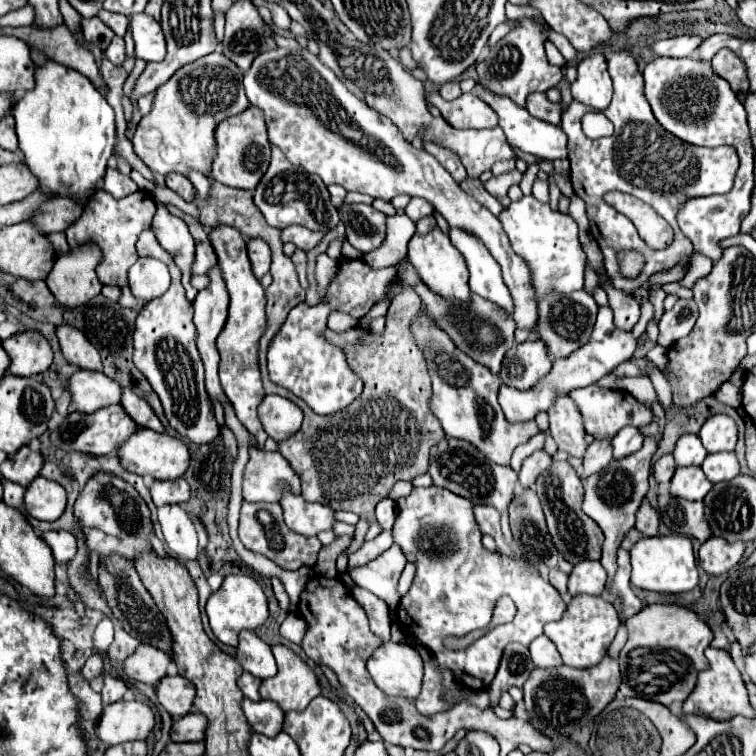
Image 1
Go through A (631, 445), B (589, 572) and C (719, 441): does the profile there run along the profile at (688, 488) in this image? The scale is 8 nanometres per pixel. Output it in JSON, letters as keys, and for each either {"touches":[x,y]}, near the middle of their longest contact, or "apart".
{"A":"apart","B":"apart","C":"apart"}

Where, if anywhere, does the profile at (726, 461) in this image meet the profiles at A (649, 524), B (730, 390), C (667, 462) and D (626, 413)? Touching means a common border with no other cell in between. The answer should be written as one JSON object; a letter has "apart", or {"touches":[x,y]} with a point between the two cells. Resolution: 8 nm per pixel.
{"A":"apart","B":"apart","C":"apart","D":"apart"}

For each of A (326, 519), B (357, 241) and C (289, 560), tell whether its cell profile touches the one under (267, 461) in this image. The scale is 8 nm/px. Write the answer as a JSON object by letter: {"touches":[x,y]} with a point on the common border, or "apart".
{"A":{"touches":[291,490]},"B":"apart","C":{"touches":[261,501]}}

